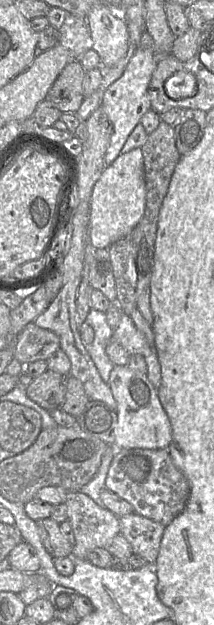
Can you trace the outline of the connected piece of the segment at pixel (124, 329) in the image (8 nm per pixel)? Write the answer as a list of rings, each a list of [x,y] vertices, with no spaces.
[[[121,314],[118,325],[113,329],[112,341],[116,341],[130,354],[143,356],[147,366],[147,377],[157,388],[161,381],[161,368],[155,348],[150,346],[145,337],[138,331],[132,318]]]

